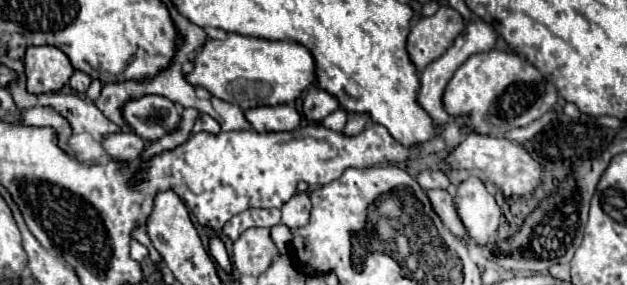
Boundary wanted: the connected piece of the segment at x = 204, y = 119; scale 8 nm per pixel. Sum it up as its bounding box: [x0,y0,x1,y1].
[197,113,221,133]

